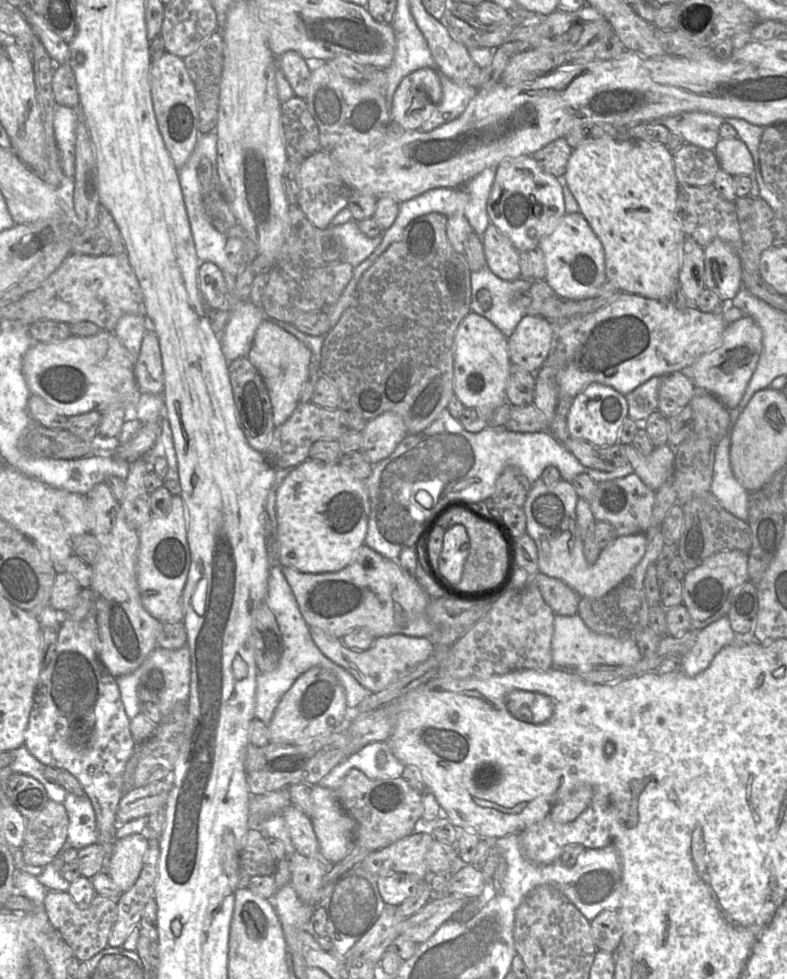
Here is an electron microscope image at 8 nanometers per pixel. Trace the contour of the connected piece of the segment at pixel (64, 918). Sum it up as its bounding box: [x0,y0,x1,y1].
[44,891,117,962]

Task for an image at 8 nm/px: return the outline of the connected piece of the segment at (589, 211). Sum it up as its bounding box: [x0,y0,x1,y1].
[565,127,686,301]

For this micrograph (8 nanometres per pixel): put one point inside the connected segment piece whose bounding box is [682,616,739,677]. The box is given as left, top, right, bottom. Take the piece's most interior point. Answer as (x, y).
(710, 640)

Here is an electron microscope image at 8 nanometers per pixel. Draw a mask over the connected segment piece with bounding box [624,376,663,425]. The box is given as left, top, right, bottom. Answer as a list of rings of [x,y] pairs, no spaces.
[[[652,377],[624,395],[628,403],[628,417],[642,425],[654,411],[658,411],[658,389],[663,377]]]

